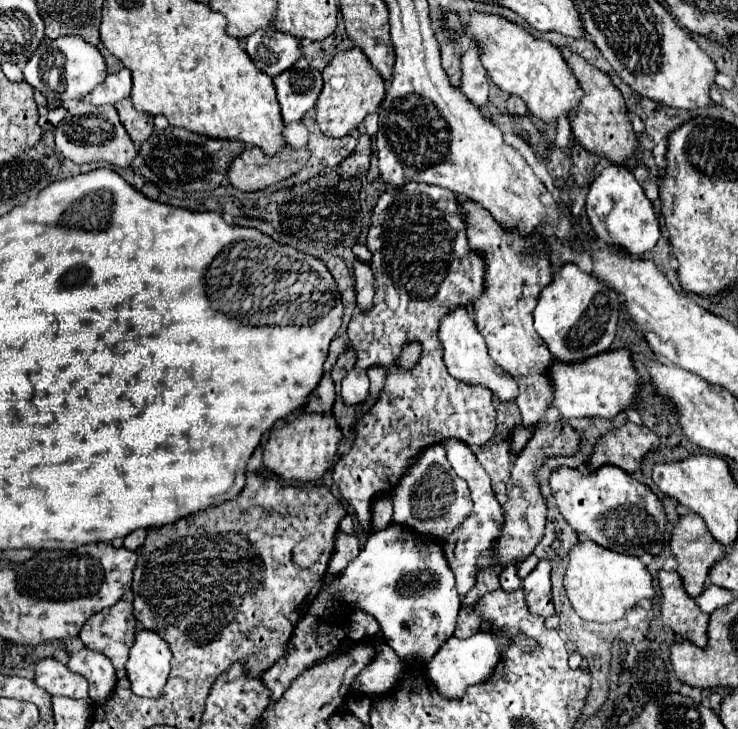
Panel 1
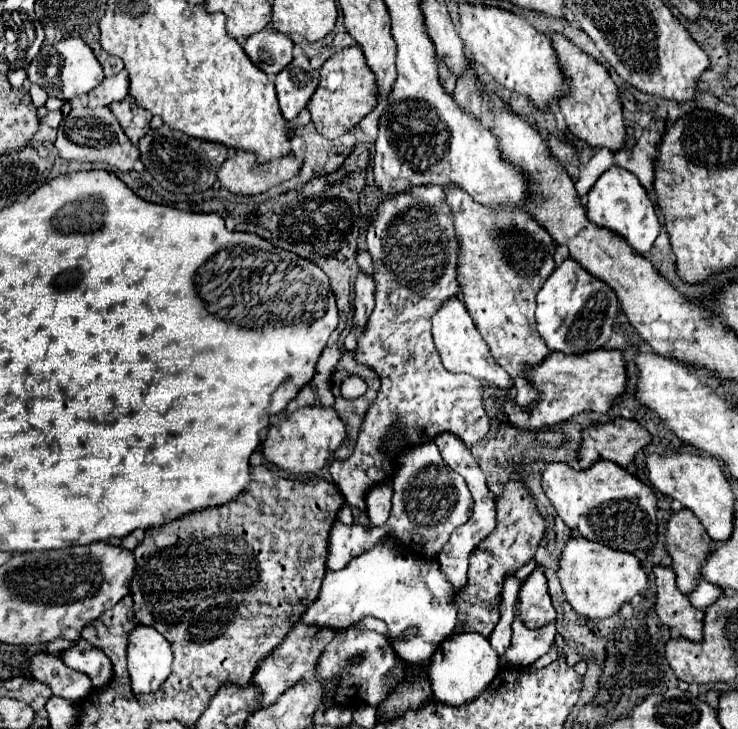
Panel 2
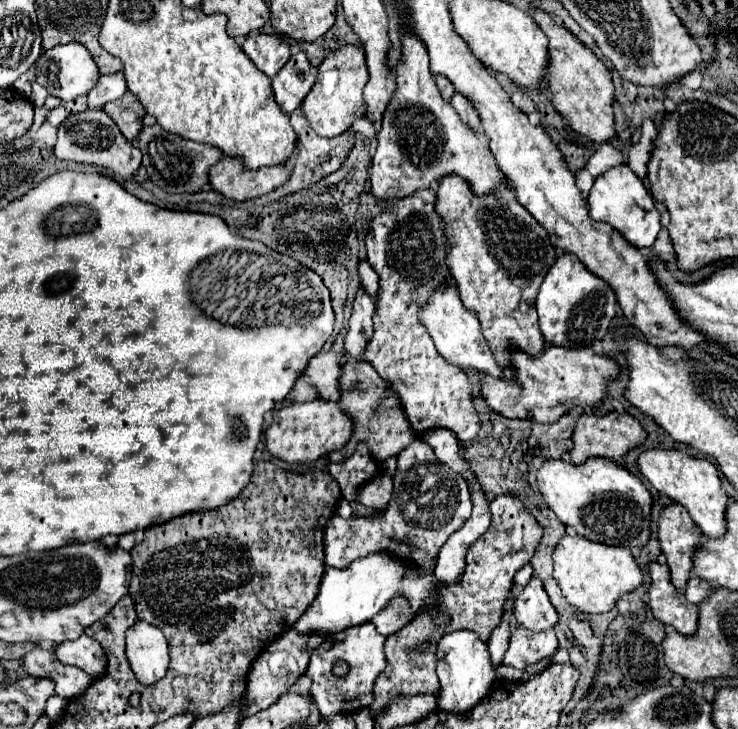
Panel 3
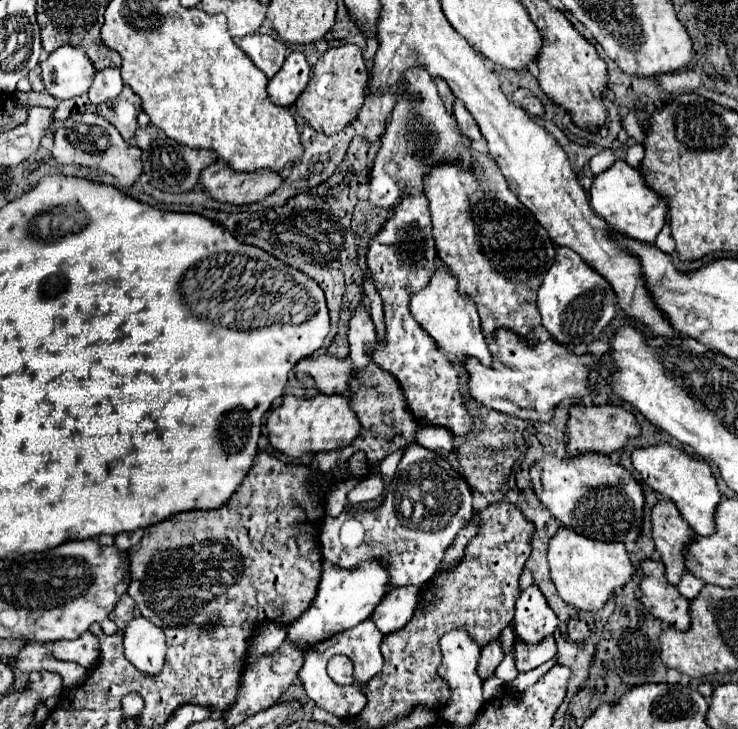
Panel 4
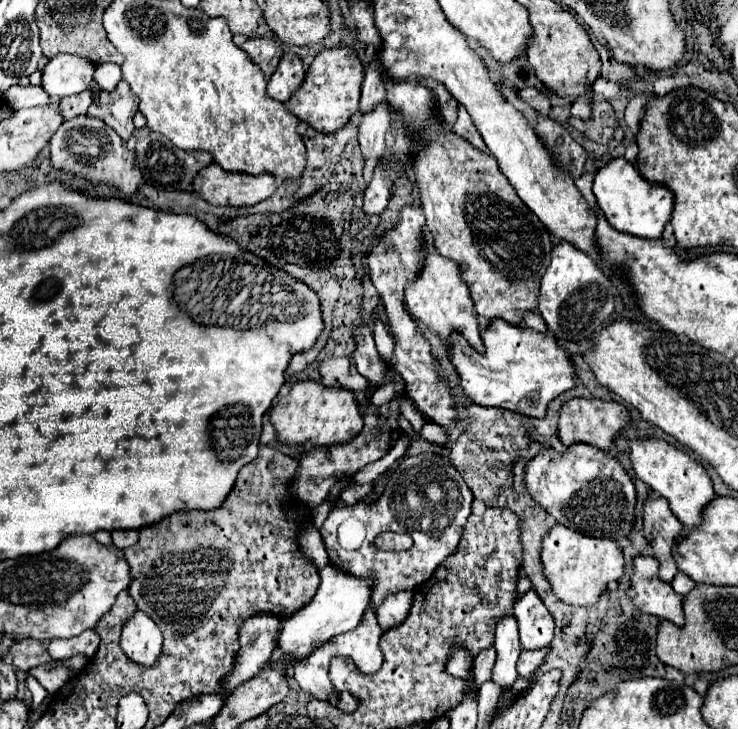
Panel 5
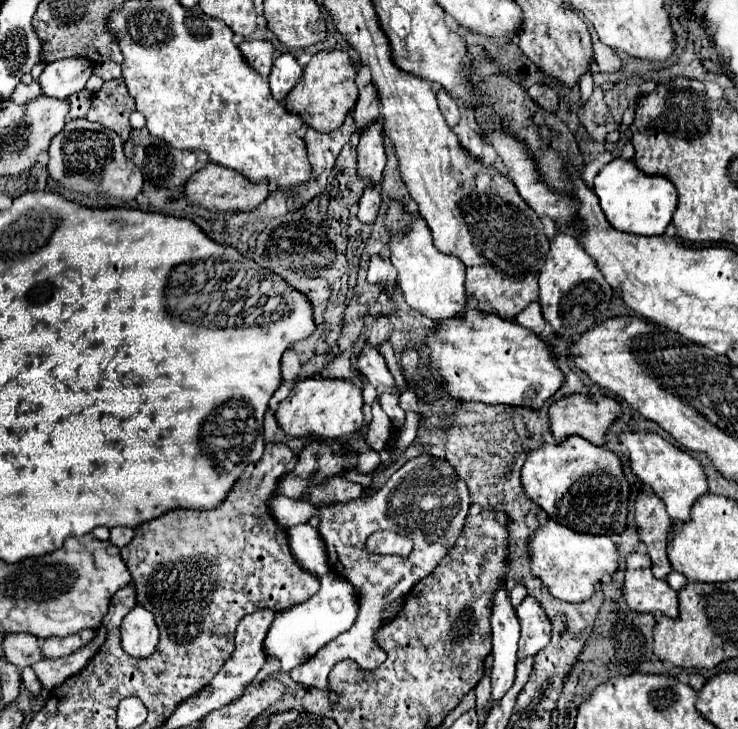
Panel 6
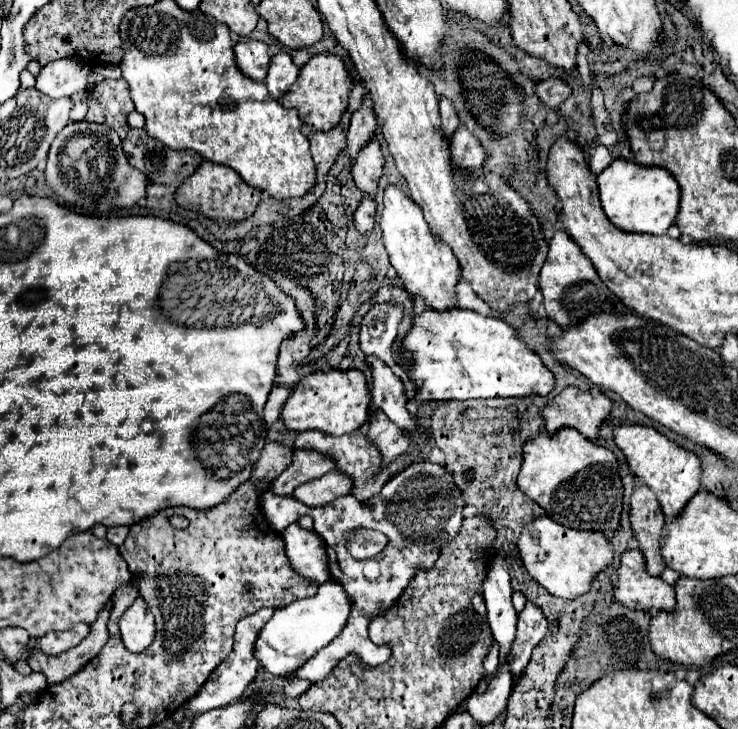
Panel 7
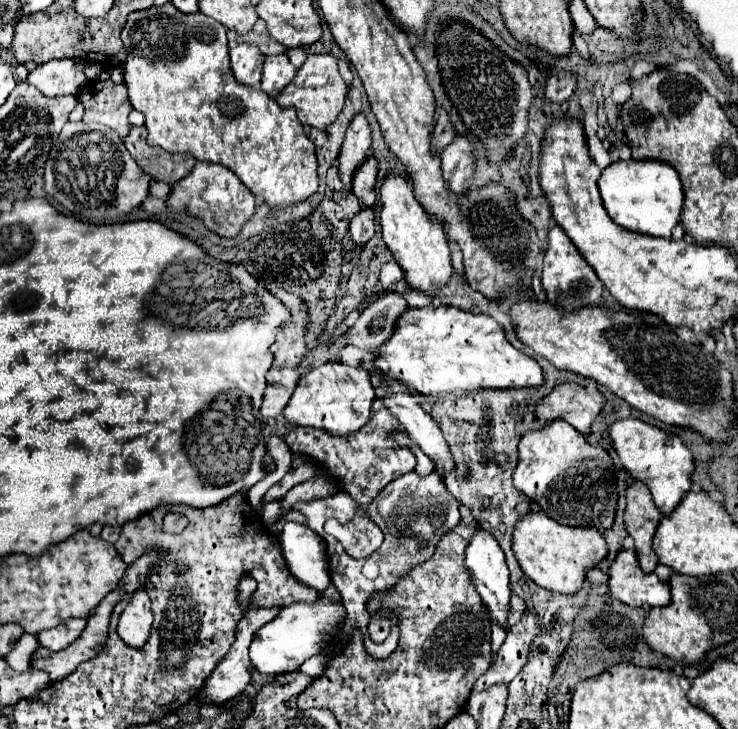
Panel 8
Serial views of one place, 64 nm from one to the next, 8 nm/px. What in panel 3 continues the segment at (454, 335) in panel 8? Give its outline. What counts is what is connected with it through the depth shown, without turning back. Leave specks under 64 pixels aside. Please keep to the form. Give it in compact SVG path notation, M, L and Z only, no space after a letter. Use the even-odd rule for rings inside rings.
M550 344L544 348L544 352L538 358L532 358L524 352L512 352L512 366L514 366L514 380L516 384L510 384L506 378L504 380L496 380L492 376L484 376L482 378L482 394L488 402L488 406L506 416L506 418L514 418L514 420L536 420L542 424L552 424L556 422L560 416L568 414L574 406L582 406L586 408L596 408L602 404L602 398L608 392L608 382L618 378L618 362L612 360L606 354L596 354L592 348L586 350L566 350L566 348L552 348Z

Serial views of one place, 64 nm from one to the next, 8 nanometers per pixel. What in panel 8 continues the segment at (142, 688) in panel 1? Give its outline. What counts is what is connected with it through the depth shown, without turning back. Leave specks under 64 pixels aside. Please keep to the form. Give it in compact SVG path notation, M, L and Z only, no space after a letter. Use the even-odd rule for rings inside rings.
M140 588L134 592L132 602L120 616L118 622L118 636L132 648L142 648L150 638L152 628L152 612L148 594Z

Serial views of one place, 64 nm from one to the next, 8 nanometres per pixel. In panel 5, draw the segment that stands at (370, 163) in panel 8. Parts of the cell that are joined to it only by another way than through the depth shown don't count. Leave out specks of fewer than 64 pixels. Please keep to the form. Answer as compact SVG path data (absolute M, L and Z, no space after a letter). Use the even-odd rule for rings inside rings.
M382 100L380 104L376 104L376 108L360 116L358 140L364 158L376 158L376 160L382 158L382 154L386 152L384 136L390 124L392 124L392 110L388 100Z

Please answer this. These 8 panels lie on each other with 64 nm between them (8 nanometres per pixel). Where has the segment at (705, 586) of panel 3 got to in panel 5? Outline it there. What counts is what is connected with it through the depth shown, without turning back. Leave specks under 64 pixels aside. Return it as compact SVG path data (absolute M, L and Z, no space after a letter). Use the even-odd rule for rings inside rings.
M678 572L678 574L676 574L676 580L672 582L672 588L674 588L680 596L686 596L694 586L696 586L696 582L694 582L690 576L686 576L684 572Z

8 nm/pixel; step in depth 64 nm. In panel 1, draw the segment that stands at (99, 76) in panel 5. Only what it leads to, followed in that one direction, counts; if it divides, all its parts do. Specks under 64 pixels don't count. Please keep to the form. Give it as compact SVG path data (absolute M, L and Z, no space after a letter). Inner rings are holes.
M122 68L116 74L110 74L96 90L90 92L92 104L116 104L130 96L132 88L132 76L128 68Z

